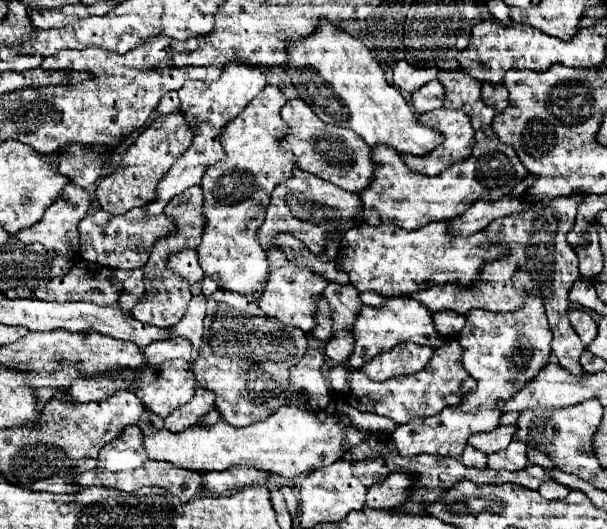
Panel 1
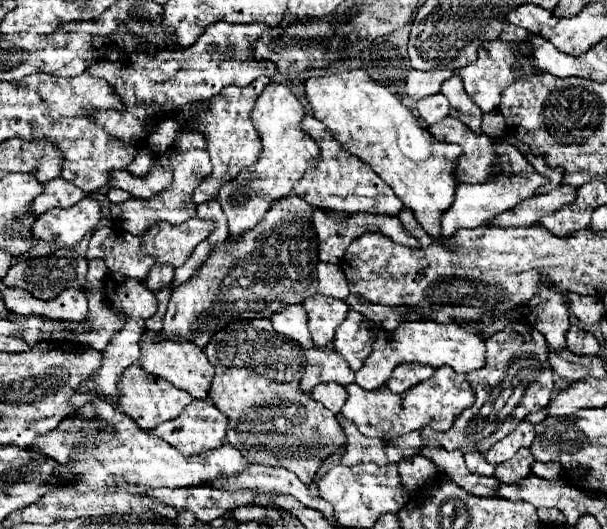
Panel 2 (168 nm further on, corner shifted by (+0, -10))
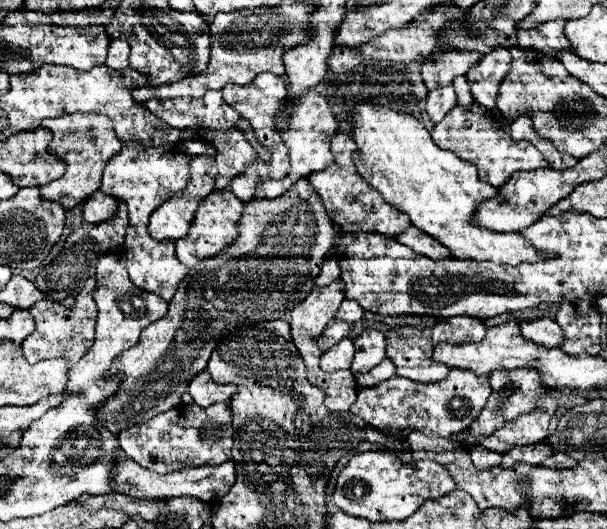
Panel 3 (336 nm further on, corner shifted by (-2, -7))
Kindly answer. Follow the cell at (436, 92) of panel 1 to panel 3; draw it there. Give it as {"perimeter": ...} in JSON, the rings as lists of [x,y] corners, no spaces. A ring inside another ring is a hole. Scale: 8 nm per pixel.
{"perimeter":[[[452,85],[450,87],[444,87],[444,89],[432,89],[428,93],[428,103],[426,103],[426,111],[430,115],[430,119],[434,123],[442,121],[444,115],[456,105],[456,95],[454,95],[454,89]]]}

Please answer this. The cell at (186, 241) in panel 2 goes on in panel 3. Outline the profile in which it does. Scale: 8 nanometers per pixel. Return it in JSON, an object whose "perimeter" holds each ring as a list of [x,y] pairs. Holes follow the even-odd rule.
{"perimeter":[[[232,191],[210,193],[210,197],[206,197],[200,203],[200,209],[196,211],[196,219],[194,219],[194,225],[192,225],[190,233],[184,239],[176,241],[178,259],[184,265],[194,267],[196,259],[202,261],[206,257],[216,257],[224,247],[232,245],[238,237],[238,221],[242,217],[242,209],[244,209],[244,203]]]}

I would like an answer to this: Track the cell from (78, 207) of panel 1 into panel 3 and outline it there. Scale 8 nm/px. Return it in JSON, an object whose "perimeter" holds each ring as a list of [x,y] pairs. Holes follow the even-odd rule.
{"perimeter":[[[96,191],[92,197],[88,197],[88,201],[82,207],[84,221],[88,221],[92,225],[104,223],[104,221],[116,217],[116,213],[118,213],[118,199],[108,193],[102,193],[102,191]]]}

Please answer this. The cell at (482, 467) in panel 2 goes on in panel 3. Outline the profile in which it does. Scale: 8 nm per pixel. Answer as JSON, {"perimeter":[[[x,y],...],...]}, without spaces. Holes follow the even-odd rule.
{"perimeter":[[[476,447],[470,455],[472,455],[472,461],[474,461],[476,469],[490,469],[494,465],[500,465],[500,461],[502,461],[502,455],[486,451],[482,447]]]}

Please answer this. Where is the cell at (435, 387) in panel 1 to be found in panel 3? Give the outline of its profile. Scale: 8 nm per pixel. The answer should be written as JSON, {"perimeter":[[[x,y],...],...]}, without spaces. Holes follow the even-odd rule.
{"perimeter":[[[452,369],[444,381],[432,385],[408,381],[396,375],[376,387],[360,387],[358,399],[350,407],[350,413],[362,417],[380,433],[400,441],[406,441],[412,431],[450,437],[454,433],[462,433],[462,429],[468,429],[468,425],[476,419],[476,413],[484,409],[490,393],[490,377],[480,377],[476,373],[468,373],[466,369]]]}

